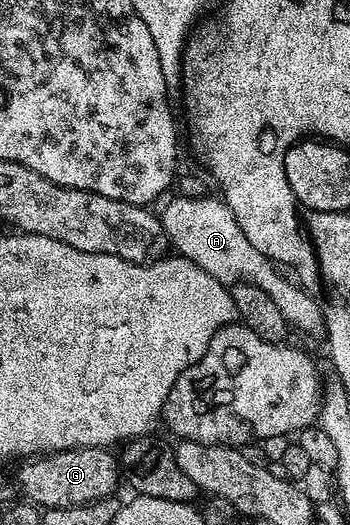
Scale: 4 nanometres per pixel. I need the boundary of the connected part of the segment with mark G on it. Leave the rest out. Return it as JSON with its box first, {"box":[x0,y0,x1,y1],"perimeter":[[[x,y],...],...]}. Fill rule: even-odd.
{"box":[16,447,119,508],"perimeter":[[[66,447],[53,449],[16,464],[16,484],[20,494],[38,508],[87,505],[110,498],[119,483],[119,463],[112,450],[104,447]]]}

